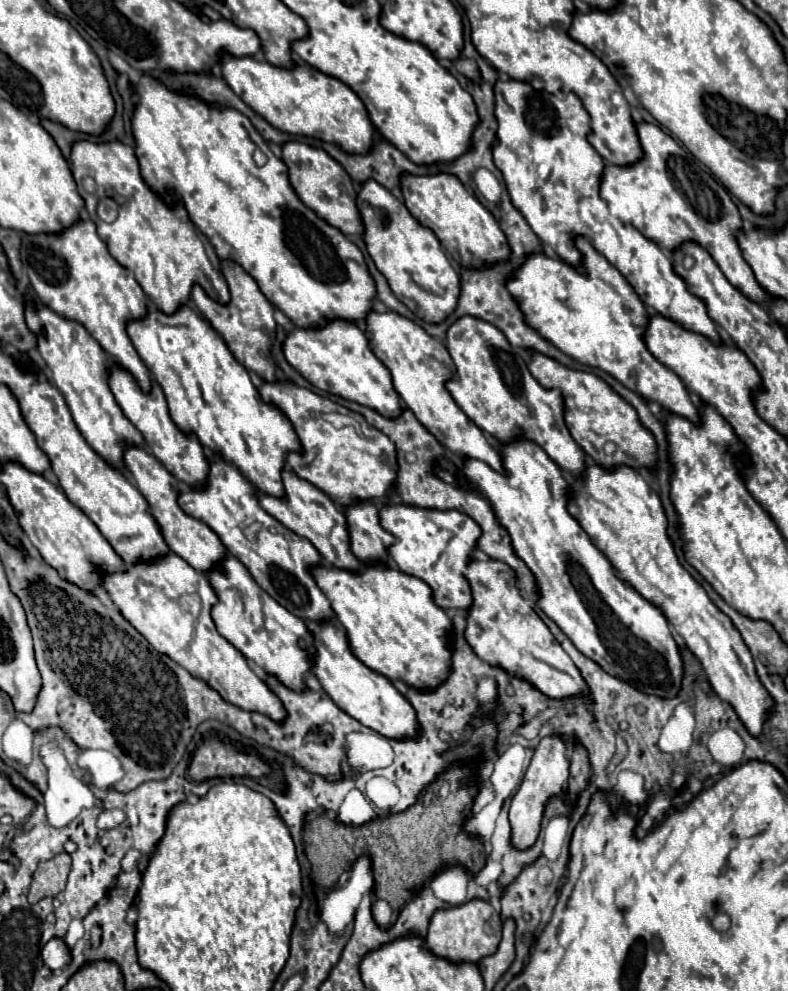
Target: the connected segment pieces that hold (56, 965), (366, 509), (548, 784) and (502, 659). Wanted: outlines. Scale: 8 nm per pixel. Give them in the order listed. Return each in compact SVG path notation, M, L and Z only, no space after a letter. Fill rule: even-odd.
M53 938L51 942L47 942L45 948L41 950L41 956L43 956L43 964L53 972L63 968L71 960L69 948L65 946L65 942L61 938Z
M359 500L355 504L343 506L343 512L347 518L351 552L367 564L385 562L387 548L395 538L381 528L377 506L371 500Z
M547 736L535 748L533 760L525 772L525 778L523 778L517 794L511 800L511 810L509 810L509 822L513 828L513 844L517 848L529 848L537 840L543 806L545 806L547 798L551 794L561 794L567 790L569 764L571 762L567 758L567 742L561 740L561 736Z
M471 558L463 574L471 586L473 596L473 604L467 610L465 640L481 660L501 666L513 676L529 680L549 698L587 694L587 686L579 670L549 632L545 622L537 616L537 612L525 604L523 596L515 588L513 570L507 564L499 560Z

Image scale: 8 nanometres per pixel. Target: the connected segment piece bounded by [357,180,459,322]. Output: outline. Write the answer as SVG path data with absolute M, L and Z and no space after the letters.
M375 180L361 184L357 208L365 226L363 242L367 252L377 270L387 278L393 294L421 320L443 322L445 316L455 310L459 298L459 274L441 248L437 236L433 236L429 228L421 228L405 204Z

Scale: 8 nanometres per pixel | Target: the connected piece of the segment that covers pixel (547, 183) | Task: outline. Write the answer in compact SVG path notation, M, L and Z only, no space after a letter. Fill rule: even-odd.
M497 80L493 92L495 118L499 122L493 160L505 178L513 206L525 216L531 230L581 274L585 274L585 268L579 265L581 256L573 246L573 238L577 234L587 236L595 250L625 276L647 306L679 322L687 330L719 342L719 334L713 320L707 316L705 304L693 296L685 282L673 272L669 256L637 228L613 218L607 204L601 200L599 180L605 162L587 142L589 114L581 100L573 92L565 98L557 98L521 80Z

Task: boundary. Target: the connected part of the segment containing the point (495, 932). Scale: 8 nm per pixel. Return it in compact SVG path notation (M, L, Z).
M475 898L461 906L437 910L431 918L425 944L433 954L443 956L451 962L479 962L483 956L489 956L497 950L497 944L501 942L501 930L503 930L503 920L499 912L491 906L491 902Z

